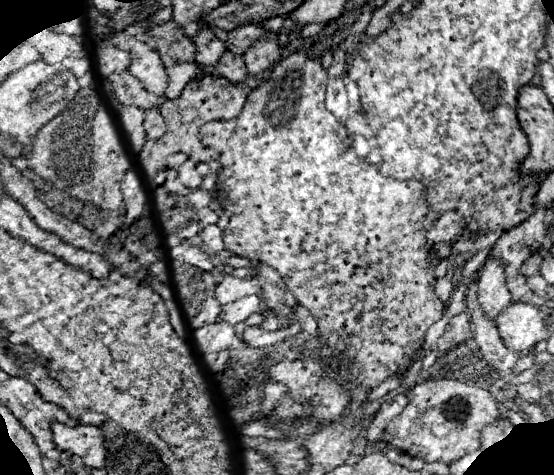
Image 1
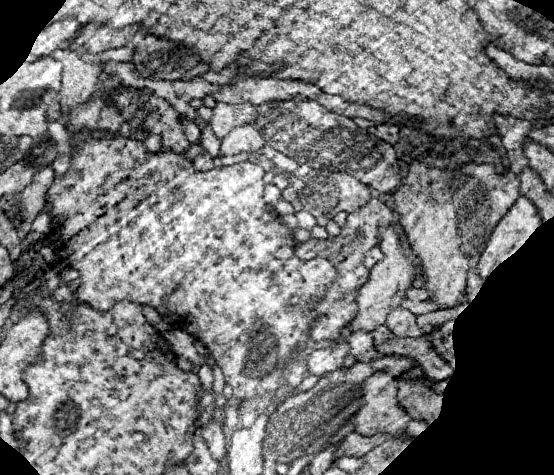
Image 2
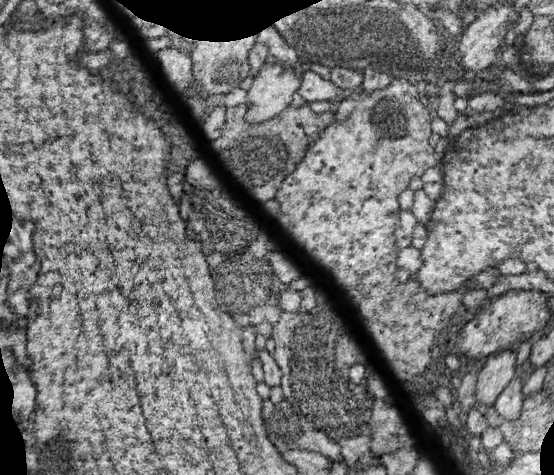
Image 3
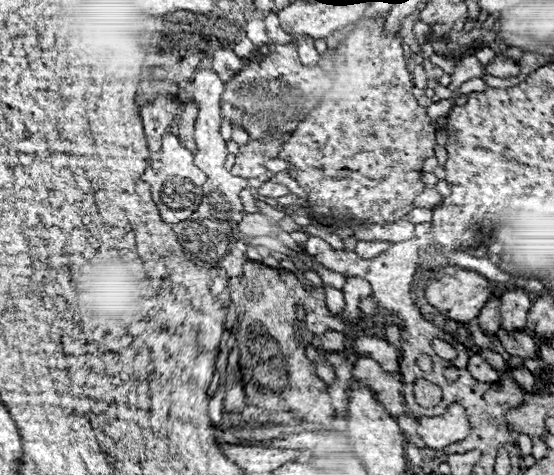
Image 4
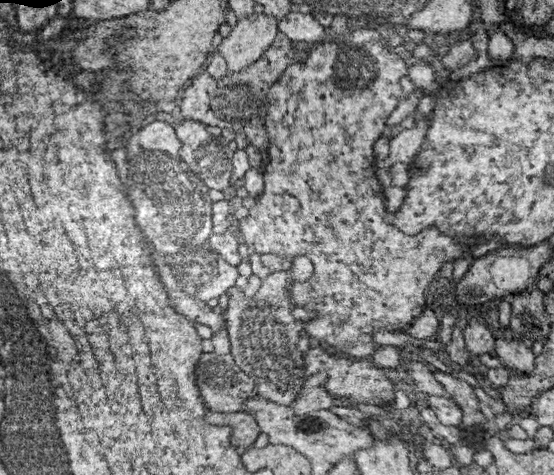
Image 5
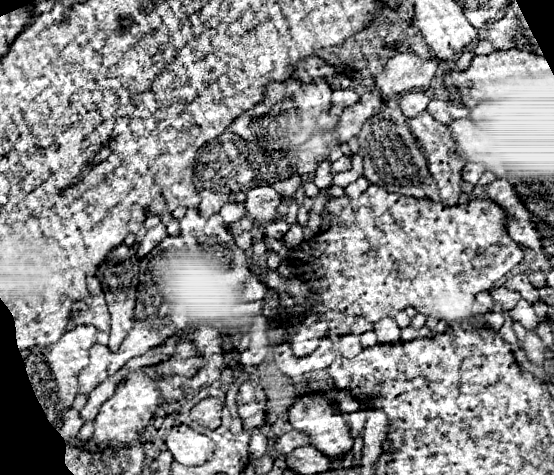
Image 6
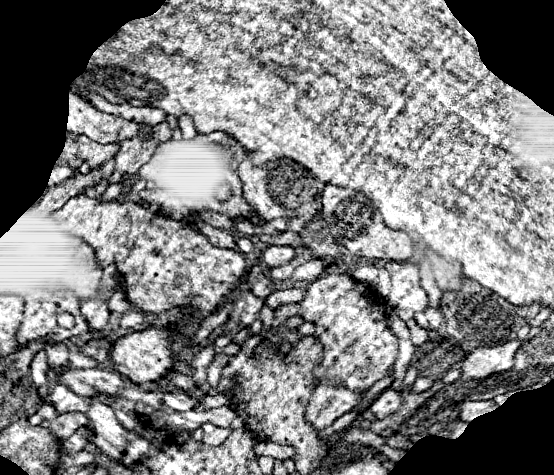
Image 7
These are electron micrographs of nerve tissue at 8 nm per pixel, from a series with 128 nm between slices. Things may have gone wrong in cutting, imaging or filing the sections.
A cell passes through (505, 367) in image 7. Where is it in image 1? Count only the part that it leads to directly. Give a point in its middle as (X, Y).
(31, 97)

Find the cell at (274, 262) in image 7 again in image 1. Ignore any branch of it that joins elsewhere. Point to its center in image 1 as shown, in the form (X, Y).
(229, 290)

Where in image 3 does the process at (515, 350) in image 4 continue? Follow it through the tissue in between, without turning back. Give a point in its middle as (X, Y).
(508, 402)

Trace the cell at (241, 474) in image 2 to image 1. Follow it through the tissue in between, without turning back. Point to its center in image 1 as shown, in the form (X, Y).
(324, 6)

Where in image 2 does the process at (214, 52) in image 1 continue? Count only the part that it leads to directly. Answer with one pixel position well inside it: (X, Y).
(361, 343)

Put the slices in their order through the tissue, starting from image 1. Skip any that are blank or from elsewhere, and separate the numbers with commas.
1, 2, 5, 3, 6, 4, 7

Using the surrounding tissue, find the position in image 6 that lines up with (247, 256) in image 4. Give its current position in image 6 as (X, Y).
(229, 211)

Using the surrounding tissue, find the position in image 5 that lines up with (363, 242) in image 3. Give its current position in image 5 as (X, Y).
(350, 189)

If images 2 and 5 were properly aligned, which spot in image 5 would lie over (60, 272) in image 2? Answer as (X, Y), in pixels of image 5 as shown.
(431, 299)

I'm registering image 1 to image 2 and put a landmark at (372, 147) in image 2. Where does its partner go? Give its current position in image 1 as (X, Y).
(146, 230)

